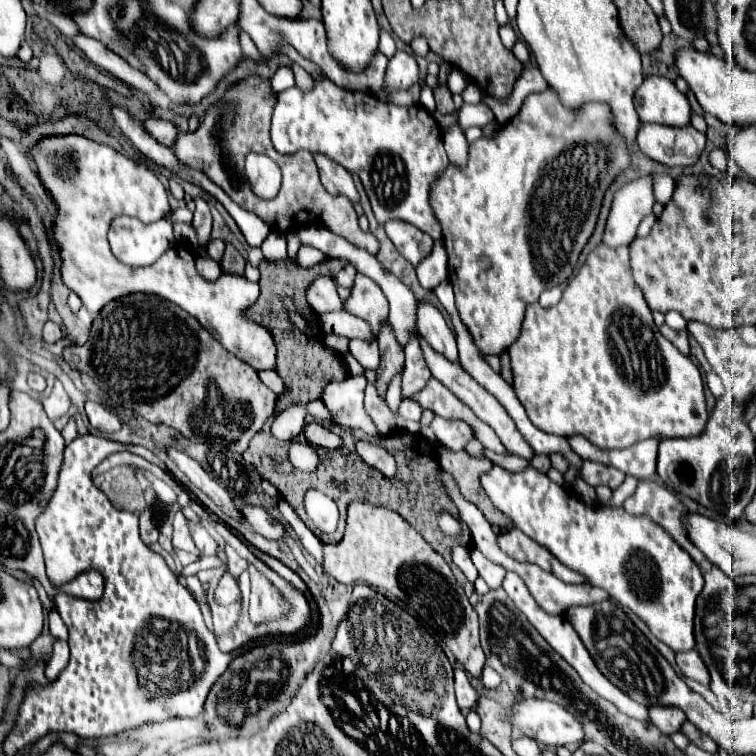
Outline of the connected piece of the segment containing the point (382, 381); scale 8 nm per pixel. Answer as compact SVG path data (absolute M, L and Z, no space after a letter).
M385 324L385 330L381 330L381 334L377 336L379 342L379 350L381 350L381 364L377 368L377 392L381 398L385 398L387 386L393 380L393 376L397 376L403 370L403 350L401 346L397 346L397 342L393 342L393 334L389 334L389 324Z

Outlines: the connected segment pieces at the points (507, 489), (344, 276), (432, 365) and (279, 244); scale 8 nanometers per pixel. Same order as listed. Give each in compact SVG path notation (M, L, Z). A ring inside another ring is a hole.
M493 466L489 472L481 474L481 486L495 508L501 510L515 528L533 538L539 546L547 548L559 562L563 562L571 570L585 574L591 586L603 588L613 600L635 612L649 626L649 630L673 652L687 652L695 648L693 614L695 600L703 590L701 570L693 562L693 558L689 558L689 554L685 554L685 550L681 550L677 542L673 542L669 534L661 530L661 526L653 526L649 518L629 518L629 514L625 514L625 510L621 508L585 506L575 494L565 492L561 486L551 482L547 474L531 466L521 472L507 472L499 466Z
M347 264L347 266L335 276L335 280L337 280L337 284L341 284L341 286L345 286L345 288L351 288L351 286L353 286L353 280L355 280L355 274L357 274L355 266Z
M421 338L421 348L423 348L425 362L427 362L431 374L433 374L441 384L445 384L461 402L465 402L465 404L475 412L477 418L481 418L483 422L487 422L487 424L495 430L495 434L499 436L501 444L507 448L509 454L521 456L521 458L525 458L525 460L531 460L531 458L535 456L535 454L533 454L533 448L525 442L525 438L523 438L521 432L517 430L515 422L511 420L511 416L505 412L505 408L499 404L499 400L497 400L495 396L491 396L483 386L479 386L459 364L453 364L453 362L449 362L449 360L441 358L441 354L433 354L433 350L429 350L429 346L425 346L425 340L423 340L423 338Z
M271 232L267 236L267 240L261 244L261 252L263 252L265 260L269 260L269 262L285 260L285 238L277 232Z

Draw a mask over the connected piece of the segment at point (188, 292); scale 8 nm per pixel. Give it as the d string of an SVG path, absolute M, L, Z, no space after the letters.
M83 136L47 138L33 150L31 158L39 166L39 176L57 202L57 210L53 210L53 214L57 214L55 238L63 256L63 282L83 300L83 306L89 312L99 314L107 302L127 294L155 294L197 318L201 326L207 328L213 338L225 346L225 350L241 358L251 368L277 368L277 350L271 334L245 316L247 308L253 306L259 298L259 284L249 282L245 276L231 274L221 274L215 282L203 280L195 270L193 254L189 254L185 246L167 250L153 266L145 268L129 268L113 258L105 234L109 230L109 222L115 216L127 214L149 224L171 214L171 210L167 214L154 213L168 211L170 204L166 188L147 166L137 164L113 148L101 146Z

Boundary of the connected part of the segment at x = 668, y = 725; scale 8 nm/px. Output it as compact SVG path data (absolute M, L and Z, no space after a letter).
M651 706L649 708L649 720L653 726L657 726L663 734L679 732L681 722L685 722L685 714L681 714L679 708L673 706Z

